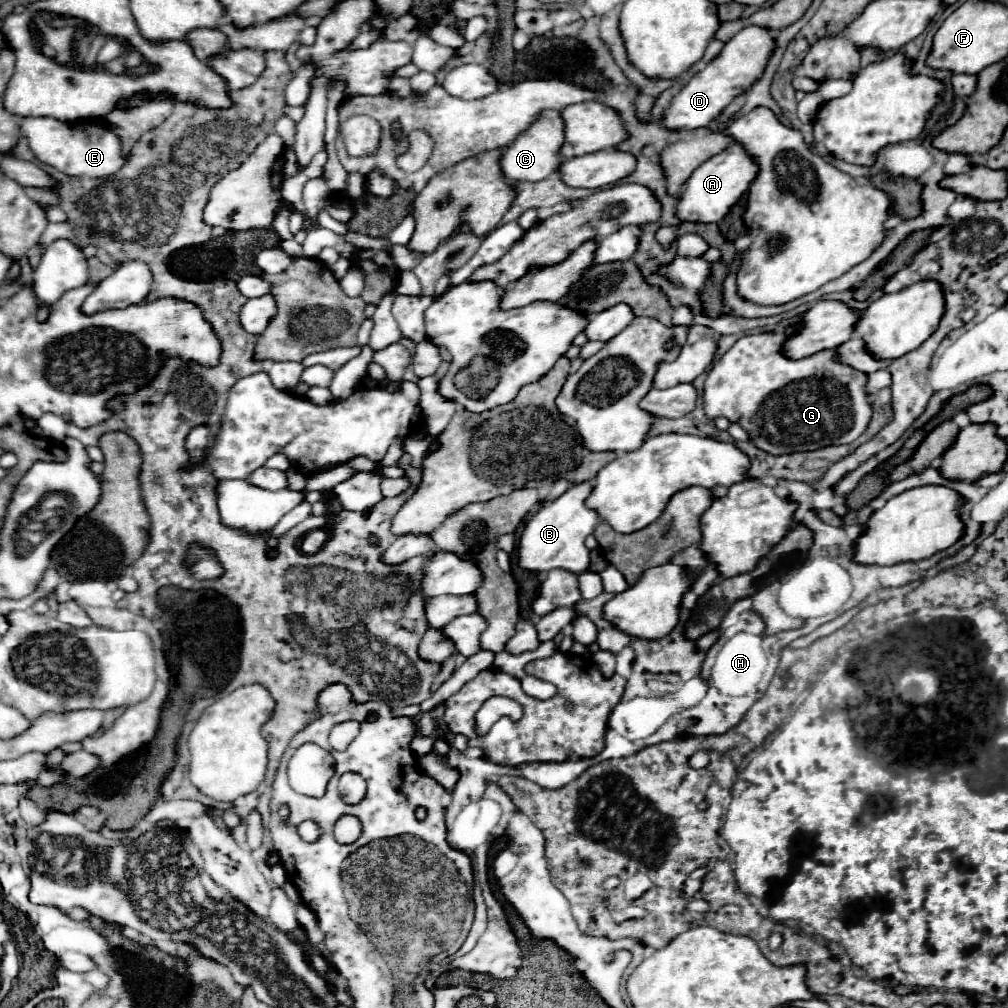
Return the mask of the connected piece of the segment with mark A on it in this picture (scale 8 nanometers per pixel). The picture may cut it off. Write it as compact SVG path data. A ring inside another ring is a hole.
M733 142L729 148L703 162L691 174L691 178L687 180L687 188L681 194L677 216L685 222L721 222L737 204L737 200L747 192L747 186L751 186L755 174L759 174L759 166L755 166L755 160L747 158L747 150Z

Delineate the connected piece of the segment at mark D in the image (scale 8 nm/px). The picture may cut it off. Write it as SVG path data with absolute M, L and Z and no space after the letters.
M747 26L729 42L725 42L723 50L717 58L713 58L701 72L697 72L671 100L671 106L665 116L665 126L669 130L693 130L711 126L721 110L739 94L745 94L751 88L751 82L763 74L767 68L767 58L771 58L771 50L775 50L777 42L773 38L773 30L767 26Z

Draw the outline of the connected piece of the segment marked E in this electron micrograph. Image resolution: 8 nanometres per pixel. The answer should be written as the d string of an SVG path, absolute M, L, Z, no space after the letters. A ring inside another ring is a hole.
M19 118L19 126L21 126L23 136L29 140L29 148L39 158L39 162L43 162L43 164L47 164L63 174L99 180L99 178L109 178L111 174L117 174L123 168L125 156L121 150L119 136L115 132L111 132L107 126L101 126L101 122L99 122L99 128L91 128L93 122L91 124L89 122L69 124L69 122L59 122L57 118Z

